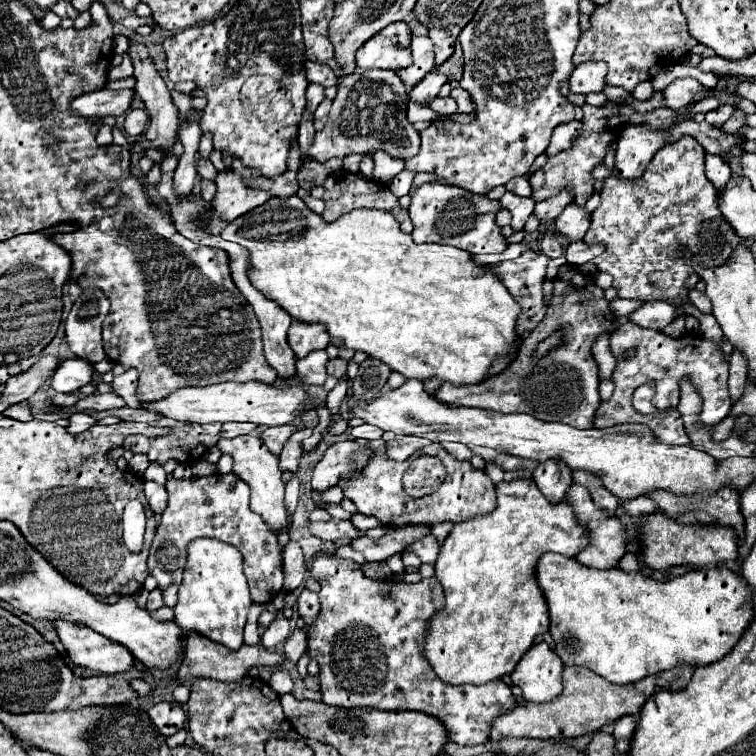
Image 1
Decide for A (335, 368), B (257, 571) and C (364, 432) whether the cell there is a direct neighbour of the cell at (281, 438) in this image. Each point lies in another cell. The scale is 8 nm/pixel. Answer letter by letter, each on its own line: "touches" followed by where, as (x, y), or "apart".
A: apart
B: apart
C: apart

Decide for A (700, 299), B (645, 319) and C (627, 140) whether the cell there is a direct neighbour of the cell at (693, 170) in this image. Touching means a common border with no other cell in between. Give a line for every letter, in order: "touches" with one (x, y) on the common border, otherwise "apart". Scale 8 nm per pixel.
A: touches (688, 294)
B: touches (663, 300)
C: touches (644, 169)

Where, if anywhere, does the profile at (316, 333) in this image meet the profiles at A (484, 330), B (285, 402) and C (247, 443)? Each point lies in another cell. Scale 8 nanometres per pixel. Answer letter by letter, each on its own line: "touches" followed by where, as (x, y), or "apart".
A: touches (315, 323)
B: apart
C: apart

